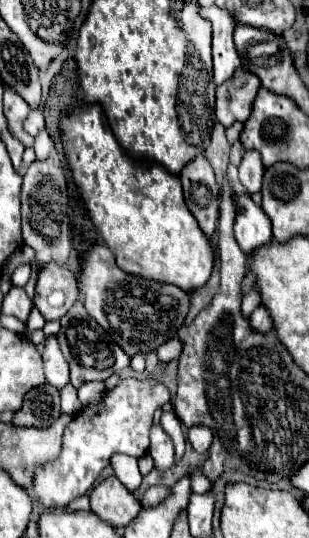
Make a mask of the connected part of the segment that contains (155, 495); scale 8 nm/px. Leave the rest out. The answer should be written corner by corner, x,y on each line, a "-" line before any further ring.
153,486
146,490
142,504
143,508
153,508
161,504
170,494
171,489
166,486

